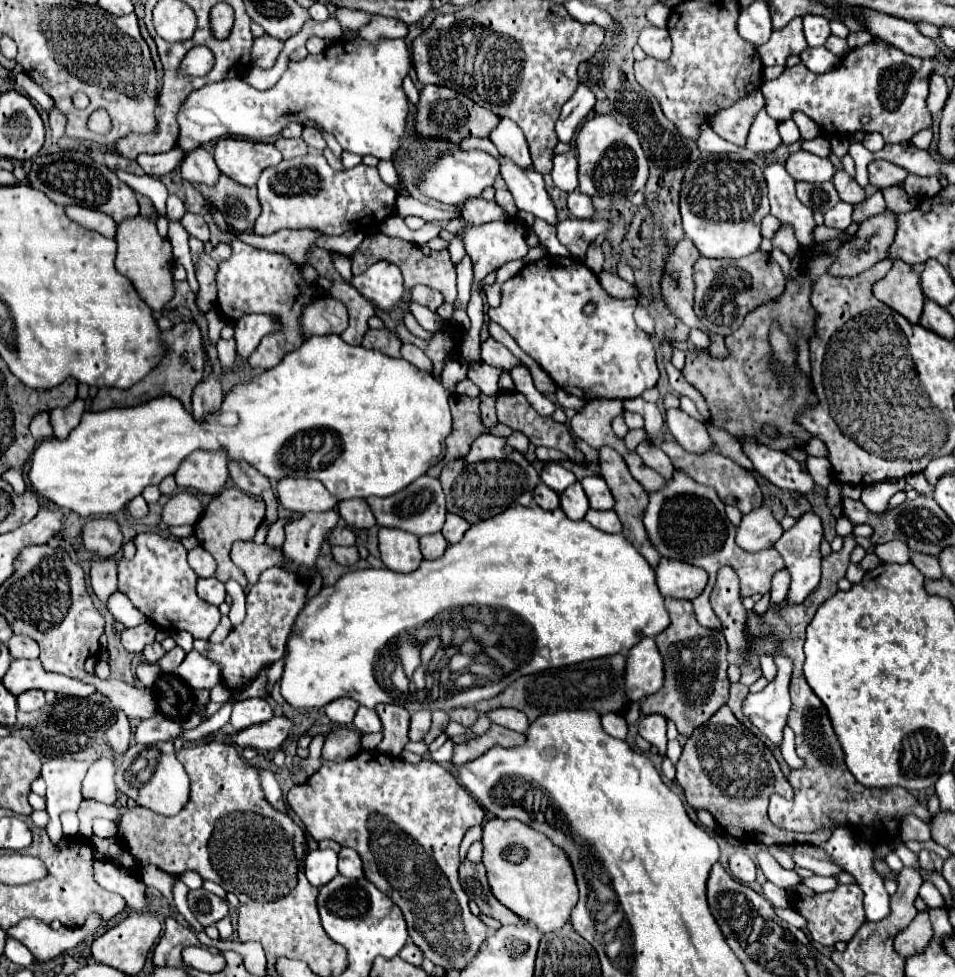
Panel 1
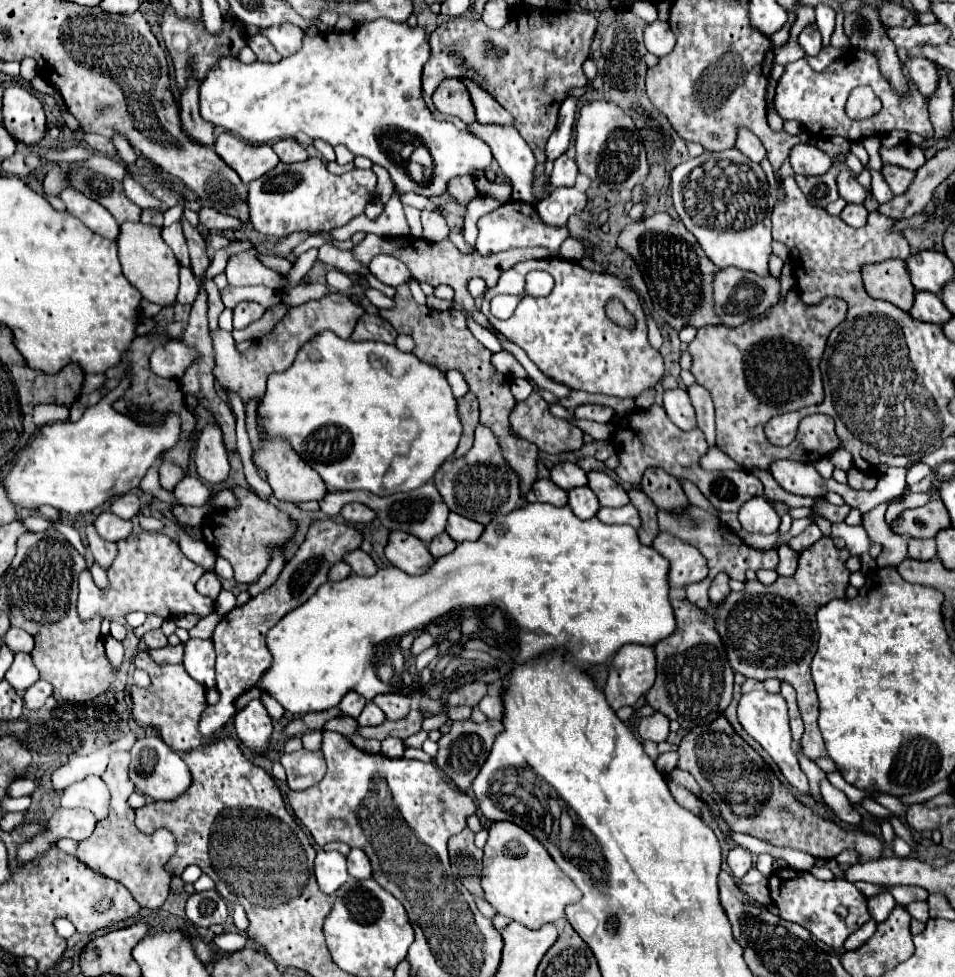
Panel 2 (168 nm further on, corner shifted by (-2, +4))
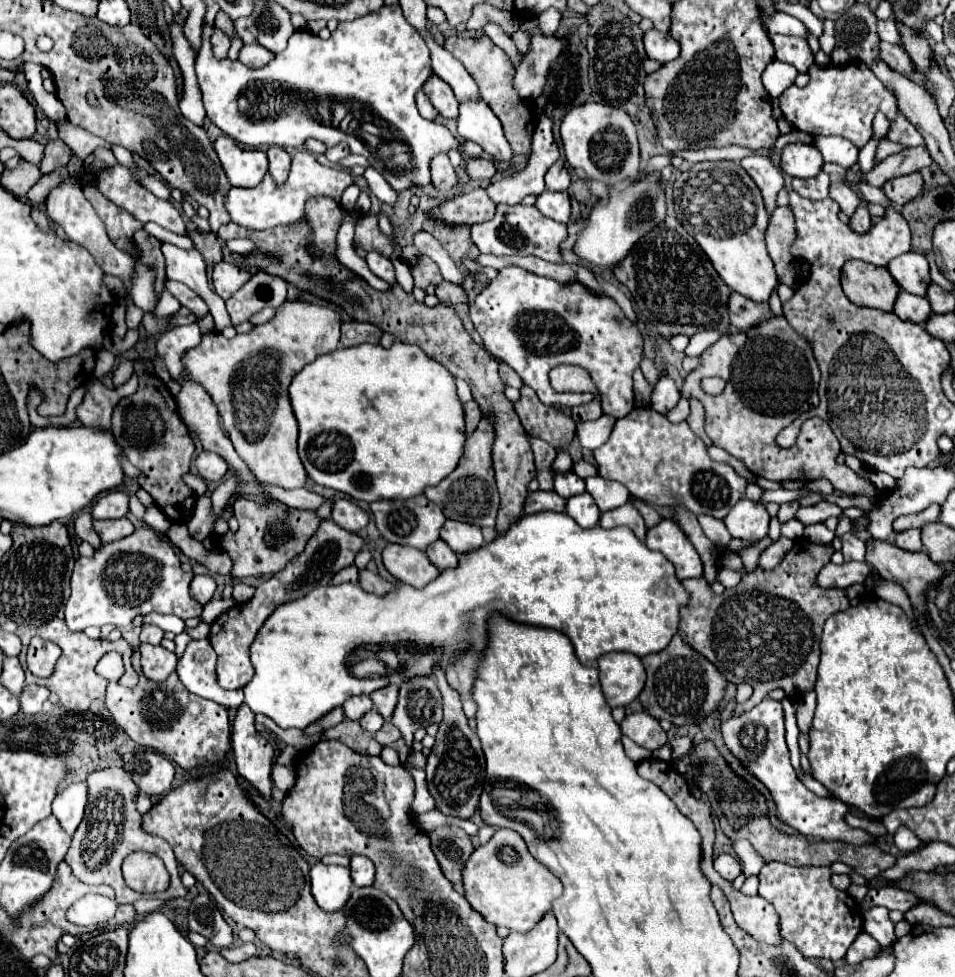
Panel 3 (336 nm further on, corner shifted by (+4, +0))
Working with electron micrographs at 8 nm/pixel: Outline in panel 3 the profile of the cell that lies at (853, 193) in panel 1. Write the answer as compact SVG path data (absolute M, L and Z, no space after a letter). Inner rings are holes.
M835 179L835 181L831 183L829 197L839 203L839 207L841 207L841 211L843 211L845 215L851 215L851 213L859 207L859 203L861 203L859 195L857 195L843 179Z

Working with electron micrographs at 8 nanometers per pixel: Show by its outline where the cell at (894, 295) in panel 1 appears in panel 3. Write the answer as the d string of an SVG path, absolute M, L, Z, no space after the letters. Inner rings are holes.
M847 261L843 265L841 285L853 303L885 311L893 311L899 295L899 285L895 285L895 279L887 267L877 267L863 261Z

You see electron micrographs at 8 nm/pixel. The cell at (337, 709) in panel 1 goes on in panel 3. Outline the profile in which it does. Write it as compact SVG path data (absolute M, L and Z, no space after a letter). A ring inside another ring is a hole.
M357 695L357 697L349 697L345 703L343 703L343 711L345 711L345 717L347 719L353 719L353 721L359 721L367 711L373 709L373 703L369 701L367 695Z

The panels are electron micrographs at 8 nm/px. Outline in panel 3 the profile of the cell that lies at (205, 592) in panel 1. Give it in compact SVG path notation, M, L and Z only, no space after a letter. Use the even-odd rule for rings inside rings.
M195 575L193 581L191 581L191 597L195 601L199 601L201 605L205 605L213 595L215 595L215 581L213 577L207 577L207 575Z

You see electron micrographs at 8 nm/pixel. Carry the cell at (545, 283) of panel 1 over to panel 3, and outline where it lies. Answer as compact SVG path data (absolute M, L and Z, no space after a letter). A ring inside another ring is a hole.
M505 267L487 287L483 287L483 291L475 297L475 301L469 303L469 307L471 307L471 321L481 335L485 349L495 359L511 365L521 375L523 383L529 385L545 405L561 403L565 407L575 407L595 399L593 393L553 391L549 383L549 371L557 365L577 365L591 375L599 391L603 413L619 419L633 409L633 379L631 377L643 359L643 337L639 333L637 323L629 321L623 309L611 297L595 297L595 293L591 293L579 281L563 285L555 279L533 275L521 267Z

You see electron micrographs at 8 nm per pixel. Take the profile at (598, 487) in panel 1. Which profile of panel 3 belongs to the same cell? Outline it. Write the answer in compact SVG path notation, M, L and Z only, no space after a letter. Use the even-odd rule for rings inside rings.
M597 475L597 477L587 477L585 483L587 483L587 491L591 493L591 497L595 499L601 511L611 511L629 501L629 493L625 485L619 485L617 481L609 481Z

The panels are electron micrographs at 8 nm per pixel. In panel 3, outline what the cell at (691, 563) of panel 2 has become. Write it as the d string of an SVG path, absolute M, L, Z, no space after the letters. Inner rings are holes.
M663 519L659 525L649 529L645 543L649 549L661 551L675 565L675 575L679 581L703 575L703 565L697 551L671 519Z

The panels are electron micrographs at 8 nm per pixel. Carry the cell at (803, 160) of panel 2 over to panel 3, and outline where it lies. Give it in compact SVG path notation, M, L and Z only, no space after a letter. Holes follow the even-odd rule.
M793 143L781 151L781 169L799 179L815 177L823 167L823 157L813 145Z

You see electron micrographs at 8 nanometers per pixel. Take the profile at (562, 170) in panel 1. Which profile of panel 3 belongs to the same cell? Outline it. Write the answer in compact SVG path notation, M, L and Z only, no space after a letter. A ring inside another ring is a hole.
M553 165L545 175L545 185L549 191L567 191L569 189L569 173L563 165Z

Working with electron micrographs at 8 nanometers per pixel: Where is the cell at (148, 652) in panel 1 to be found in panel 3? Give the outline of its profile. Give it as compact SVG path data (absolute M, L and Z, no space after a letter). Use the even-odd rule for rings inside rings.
M145 625L141 631L141 643L151 643L151 645L159 645L163 639L163 631L155 625Z

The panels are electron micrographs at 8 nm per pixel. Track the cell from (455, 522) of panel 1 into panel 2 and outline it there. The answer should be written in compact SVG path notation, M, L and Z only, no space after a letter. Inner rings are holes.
M457 513L449 515L447 521L447 533L453 537L453 541L463 543L463 541L477 541L483 533L483 525L479 525L477 521L471 521L467 517L461 517Z

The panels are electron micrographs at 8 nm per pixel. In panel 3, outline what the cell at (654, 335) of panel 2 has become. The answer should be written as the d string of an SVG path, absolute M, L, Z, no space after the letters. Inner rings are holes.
M644 357L640 363L640 369L649 383L657 383L660 377L660 371L653 361L649 361L647 357Z

